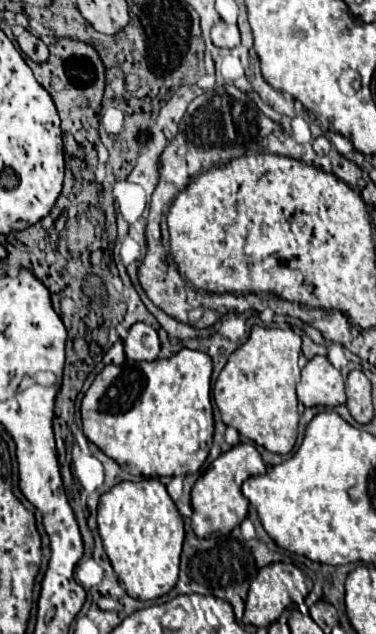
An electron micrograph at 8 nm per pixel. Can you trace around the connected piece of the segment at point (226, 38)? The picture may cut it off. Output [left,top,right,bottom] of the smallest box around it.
[212,21,240,47]

